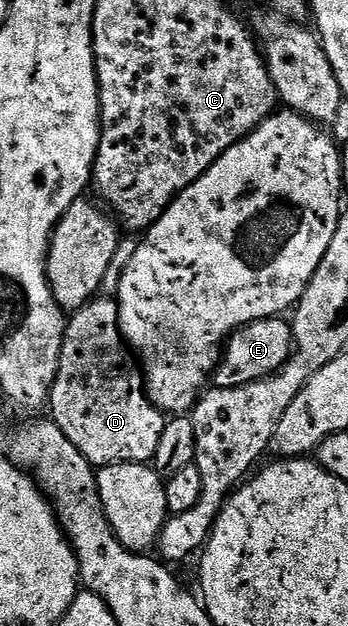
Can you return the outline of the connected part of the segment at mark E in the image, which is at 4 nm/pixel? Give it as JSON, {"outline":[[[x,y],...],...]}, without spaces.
{"outline":[[[281,316],[269,317],[263,321],[253,321],[231,333],[224,348],[222,360],[212,374],[212,385],[215,389],[228,387],[244,387],[248,383],[262,381],[277,373],[280,367],[294,354],[296,348],[296,333],[289,320]]]}

